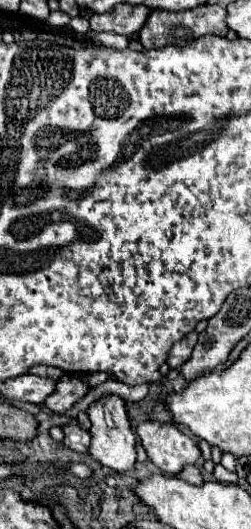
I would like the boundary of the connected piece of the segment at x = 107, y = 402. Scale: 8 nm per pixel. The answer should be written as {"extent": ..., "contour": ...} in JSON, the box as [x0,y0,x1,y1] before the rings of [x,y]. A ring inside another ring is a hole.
{"extent":[87,394,137,472],"contour":[[[109,394],[109,396],[103,396],[101,400],[97,400],[95,404],[91,404],[87,408],[87,414],[91,418],[91,434],[93,434],[89,454],[97,462],[101,462],[103,466],[113,468],[115,472],[133,470],[135,462],[137,462],[137,450],[135,450],[137,438],[131,430],[131,422],[129,422],[129,416],[127,416],[127,410],[125,410],[125,402],[119,396]]]}

